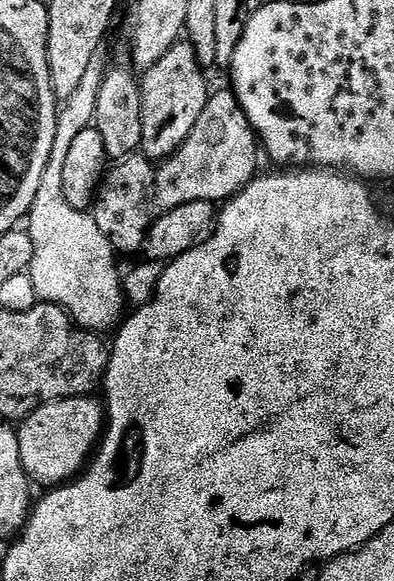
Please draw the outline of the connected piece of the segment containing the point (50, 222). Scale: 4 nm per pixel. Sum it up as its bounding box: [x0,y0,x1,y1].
[25,52,125,332]

